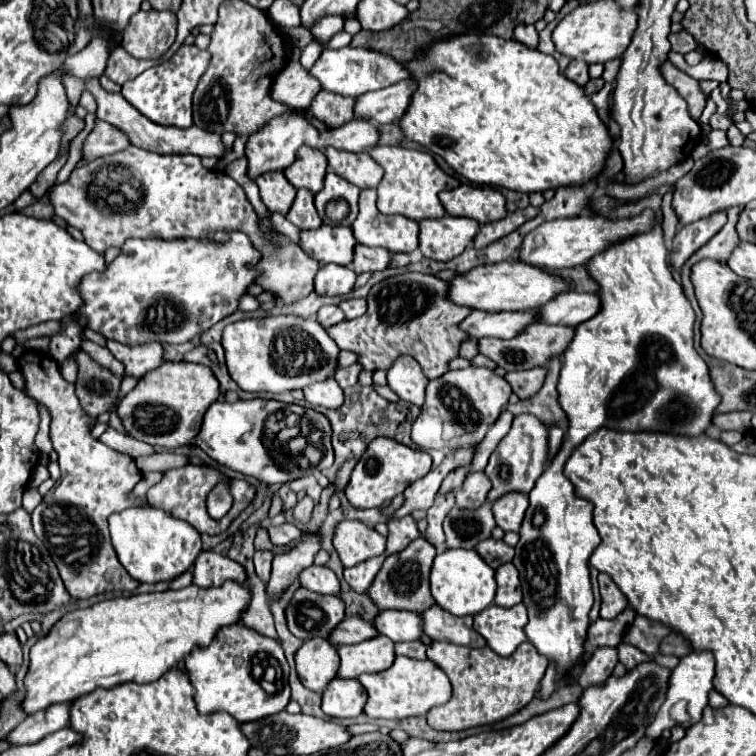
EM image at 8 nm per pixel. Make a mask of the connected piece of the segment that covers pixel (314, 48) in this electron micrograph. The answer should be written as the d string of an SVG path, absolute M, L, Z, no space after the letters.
M308 43L306 47L300 49L300 63L304 69L312 69L312 65L318 61L318 57L322 55L322 45L320 43Z

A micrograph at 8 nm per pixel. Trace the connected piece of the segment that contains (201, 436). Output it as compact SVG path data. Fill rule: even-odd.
M250 399L250 401L236 401L236 403L226 403L226 401L216 401L208 407L204 421L202 421L202 429L196 435L196 445L214 461L218 461L220 465L244 473L244 475L252 475L256 479L260 479L262 483L288 483L302 476L299 468L292 471L278 466L278 463L272 459L272 455L267 450L266 445L262 445L262 429L266 423L266 417L270 413L279 410L291 410L292 413L305 416L310 423L322 433L322 443L324 443L324 453L322 459L318 463L318 469L324 469L330 465L330 461L334 461L334 453L332 453L332 443L330 443L330 425L328 419L312 409L296 409L294 404L285 405L280 401L266 401L266 399ZM204 443L208 449L204 449Z

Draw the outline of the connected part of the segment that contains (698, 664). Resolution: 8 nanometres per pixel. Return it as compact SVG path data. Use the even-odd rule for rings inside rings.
M690 653L690 655L682 657L680 663L678 663L678 665L672 669L672 673L670 673L666 699L664 699L662 707L658 709L654 721L648 725L646 735L648 735L648 737L658 737L666 727L672 727L672 725L674 725L672 719L670 719L670 715L668 715L668 711L670 711L670 707L672 707L676 701L680 701L680 699L688 701L688 713L690 713L690 717L692 717L692 725L698 723L698 721L702 719L704 707L708 705L708 693L712 691L712 679L714 679L714 655L712 655L712 653Z

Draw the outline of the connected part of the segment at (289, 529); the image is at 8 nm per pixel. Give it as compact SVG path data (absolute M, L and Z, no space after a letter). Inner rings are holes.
M282 523L282 525L276 525L276 527L270 527L270 541L276 547L282 547L282 545L288 545L288 543L296 541L300 535L302 533L290 523Z

